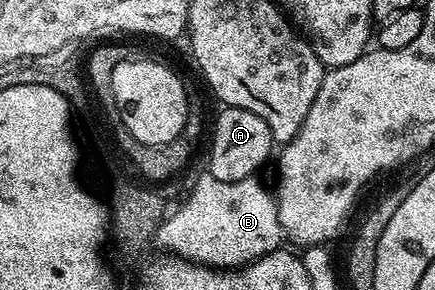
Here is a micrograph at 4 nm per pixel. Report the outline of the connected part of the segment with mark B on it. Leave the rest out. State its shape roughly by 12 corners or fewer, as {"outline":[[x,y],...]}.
{"outline":[[202,173],[158,226],[177,258],[245,267],[279,250],[260,180]]}

